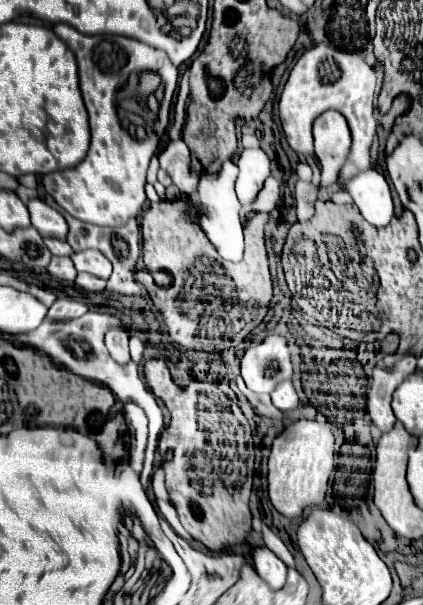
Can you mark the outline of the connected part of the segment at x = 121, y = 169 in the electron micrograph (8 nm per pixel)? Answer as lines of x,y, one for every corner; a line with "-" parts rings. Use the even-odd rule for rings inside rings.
59,23
59,25
55,25
55,27
53,27
53,31
55,31
55,33
57,33
57,35
59,35
59,37
61,37
61,39
63,39
63,41
65,41
65,43
67,43
67,45
69,45
69,47
71,47
71,51
73,51
73,53
75,53
75,57
77,57
77,67
79,67
79,83
81,83
81,93
83,93
83,101
85,101
85,107
87,107
87,111
89,111
89,125
91,125
91,147
89,147
89,151
87,151
87,157
85,157
85,159
83,159
83,161
81,161
81,163
79,163
79,165
77,165
77,167
73,167
73,169
63,169
63,171
53,171
53,173
47,173
47,175
43,175
43,187
45,187
45,191
47,191
47,193
49,193
49,195
51,195
51,197
53,197
53,199
55,199
55,201
57,201
57,205
59,205
59,207
63,207
63,209
65,209
65,211
67,211
67,213
69,213
69,215
73,215
73,217
75,217
75,219
79,219
79,221
85,221
85,223
93,223
93,225
105,225
105,227
119,227
119,225
123,225
123,223
127,223
127,221
129,221
129,219
131,219
131,217
137,217
137,215
139,215
139,211
141,211
141,209
143,209
143,205
145,205
145,201
147,201
147,197
145,197
145,173
147,173
147,167
149,167
149,161
151,161
151,157
153,157
153,155
155,155
155,153
157,153
157,149
159,149
159,141
161,141
161,135
163,135
163,133
165,133
165,129
167,129
167,123
169,123
169,105
171,105
171,99
173,99
173,93
175,93
175,87
177,87
177,77
179,77
179,71
177,71
177,67
175,67
175,65
173,65
173,63
171,63
171,61
169,61
169,59
167,59
167,55
165,55
165,53
163,53
163,51
159,51
159,49
153,49
153,47
149,47
149,45
145,45
145,43
141,43
141,41
137,41
137,39
129,39
129,37
121,37
121,35
83,35
83,33
79,33
79,31
77,31
77,29
73,29
73,27
69,27
69,25
65,25
65,23
-
143,71
153,71
153,73
157,73
157,75
159,75
159,77
161,77
161,83
163,83
163,97
161,97
161,99
159,99
159,107
157,107
157,113
137,113
137,115
133,115
133,113
131,113
131,111
129,111
129,99
131,99
131,97
133,97
133,95
131,95
131,81
133,81
133,79
137,79
137,83
139,83
139,75
141,75
141,73
143,73

